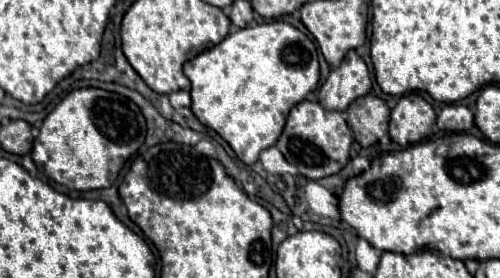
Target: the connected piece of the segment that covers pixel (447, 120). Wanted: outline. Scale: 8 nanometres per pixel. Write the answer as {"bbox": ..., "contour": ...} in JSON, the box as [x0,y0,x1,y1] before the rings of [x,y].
{"bbox":[437,104,473,132],"contour":[[[447,104],[437,116],[437,126],[447,132],[465,132],[473,126],[473,112],[461,104]]]}

